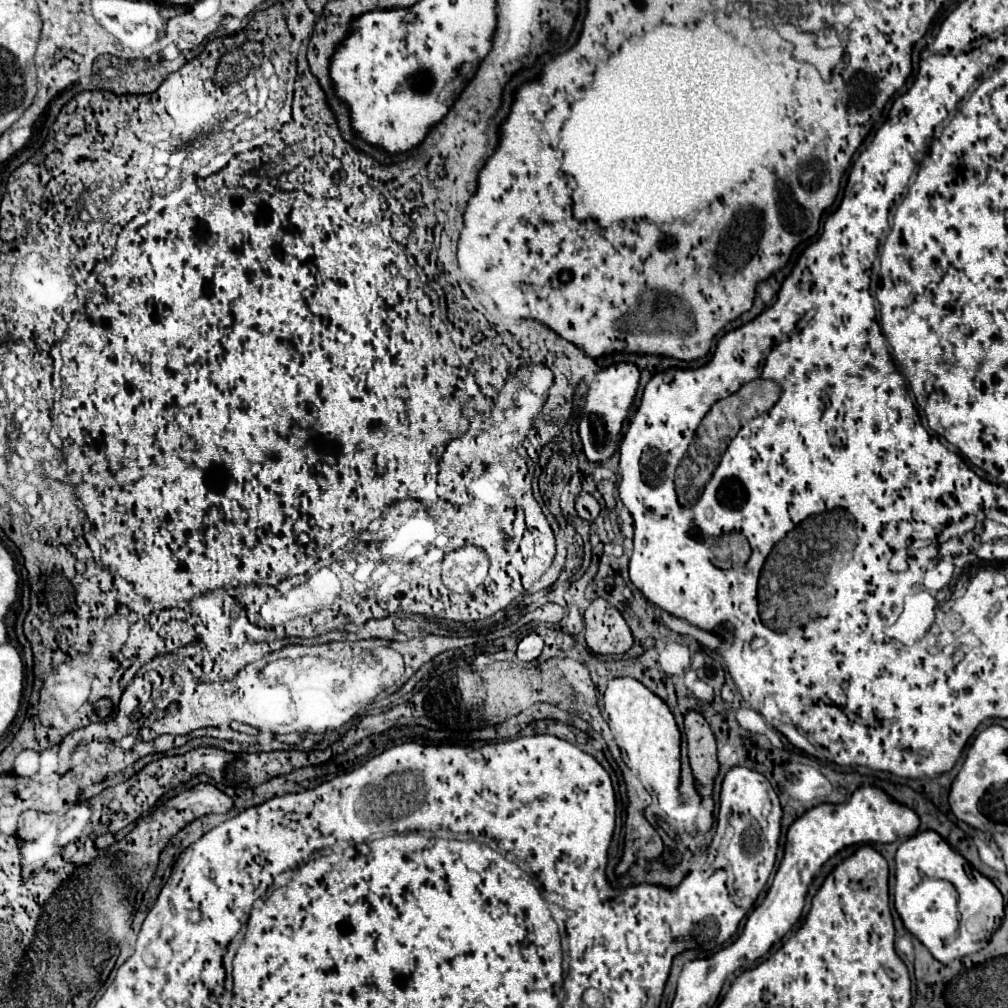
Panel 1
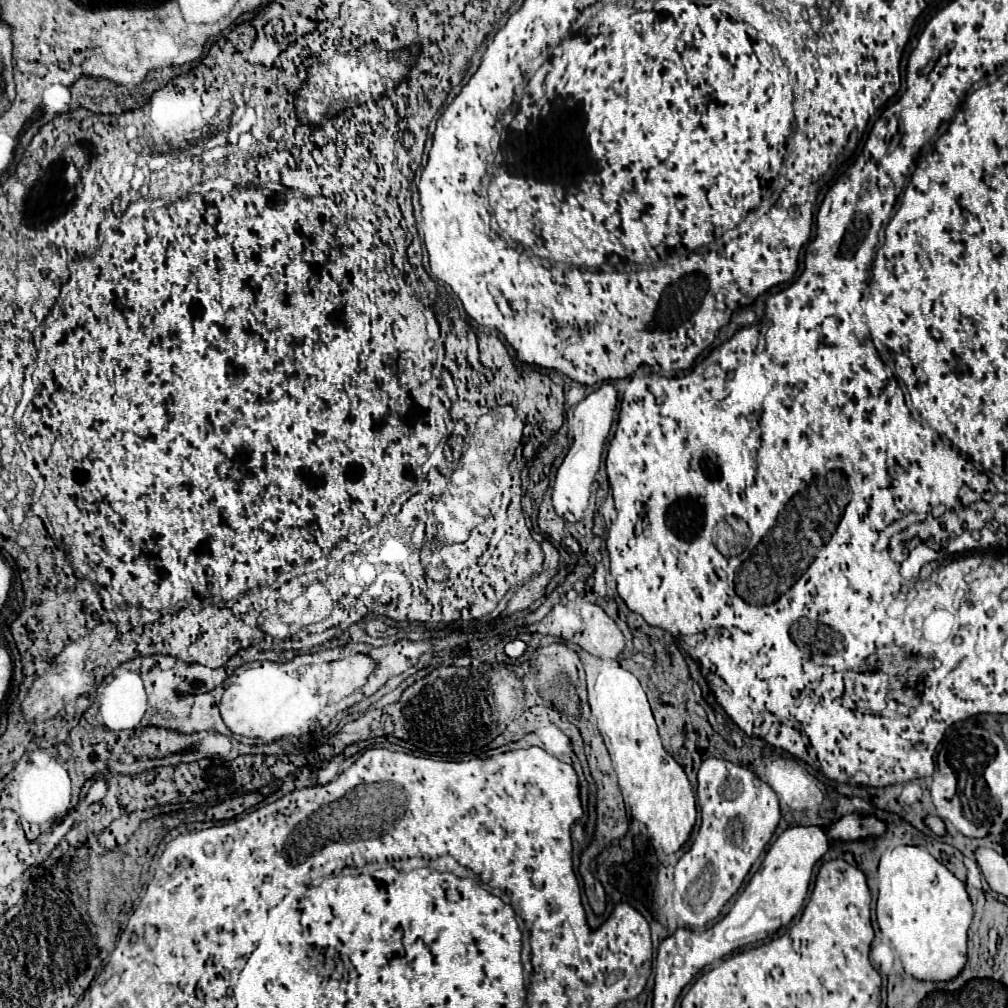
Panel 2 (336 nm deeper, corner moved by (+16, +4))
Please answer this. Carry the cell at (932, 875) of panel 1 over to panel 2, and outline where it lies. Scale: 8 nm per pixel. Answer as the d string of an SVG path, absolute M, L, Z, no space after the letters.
M888 846L878 864L876 920L898 952L904 970L918 980L952 980L966 964L966 932L974 918L964 884L920 846Z

